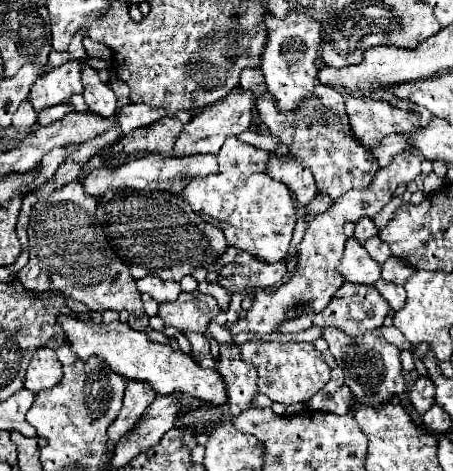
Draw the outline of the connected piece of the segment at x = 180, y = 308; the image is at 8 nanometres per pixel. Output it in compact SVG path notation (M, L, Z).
M201 291L181 293L175 301L159 303L159 317L165 327L175 327L179 331L205 333L211 319L219 313L219 305L213 295L203 295Z

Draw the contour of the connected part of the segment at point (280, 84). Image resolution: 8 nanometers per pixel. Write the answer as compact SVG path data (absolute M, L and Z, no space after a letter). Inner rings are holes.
M289 11L285 17L265 13L265 29L267 29L267 43L263 49L261 71L267 89L273 93L277 101L277 107L281 111L291 111L317 85L315 75L317 75L317 57L321 49L321 23L297 11Z

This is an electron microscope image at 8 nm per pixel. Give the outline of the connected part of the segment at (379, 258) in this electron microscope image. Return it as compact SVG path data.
M371 237L363 247L367 249L367 253L369 253L377 263L385 263L387 257L391 257L389 247L385 247L385 243L381 243L379 237Z

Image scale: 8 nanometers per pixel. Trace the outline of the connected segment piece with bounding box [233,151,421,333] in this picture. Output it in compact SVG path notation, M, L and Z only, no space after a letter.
M403 151L401 155L397 155L397 159L393 159L393 163L389 163L385 169L377 171L373 183L367 189L351 189L339 201L333 201L333 205L325 213L317 215L311 221L309 229L305 231L305 237L303 237L303 241L299 245L299 253L297 253L297 265L289 277L289 281L273 291L259 291L255 295L253 307L247 311L245 317L241 317L237 321L237 327L233 327L233 333L241 333L241 331L271 333L283 321L289 321L297 315L311 313L311 309L315 313L323 311L329 305L333 293L343 285L343 275L337 271L337 265L341 263L343 247L345 247L343 223L345 221L355 223L361 217L373 219L395 195L395 189L401 183L413 181L419 173L421 173L421 157L415 155L415 151Z

